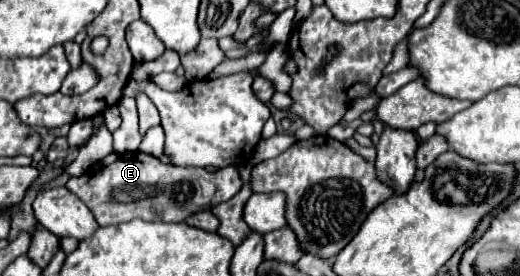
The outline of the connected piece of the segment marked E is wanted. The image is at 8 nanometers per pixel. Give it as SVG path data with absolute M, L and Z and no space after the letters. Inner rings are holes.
M136 151L136 153L110 153L102 161L94 163L84 175L70 177L68 183L66 183L66 189L72 191L78 199L82 199L88 205L88 209L94 213L94 217L96 217L100 227L124 223L124 221L130 221L130 219L136 219L136 217L140 217L144 221L180 223L186 217L190 217L192 213L196 213L196 211L212 209L214 205L232 199L238 193L240 187L242 187L242 181L240 181L240 175L238 175L236 167L224 167L224 169L220 169L216 173L208 173L208 171L198 169L198 167L164 165L158 157L148 155L148 153L140 153L140 151ZM202 181L208 181L208 183L214 185L214 189L216 189L214 197L204 197L202 185L200 185Z

